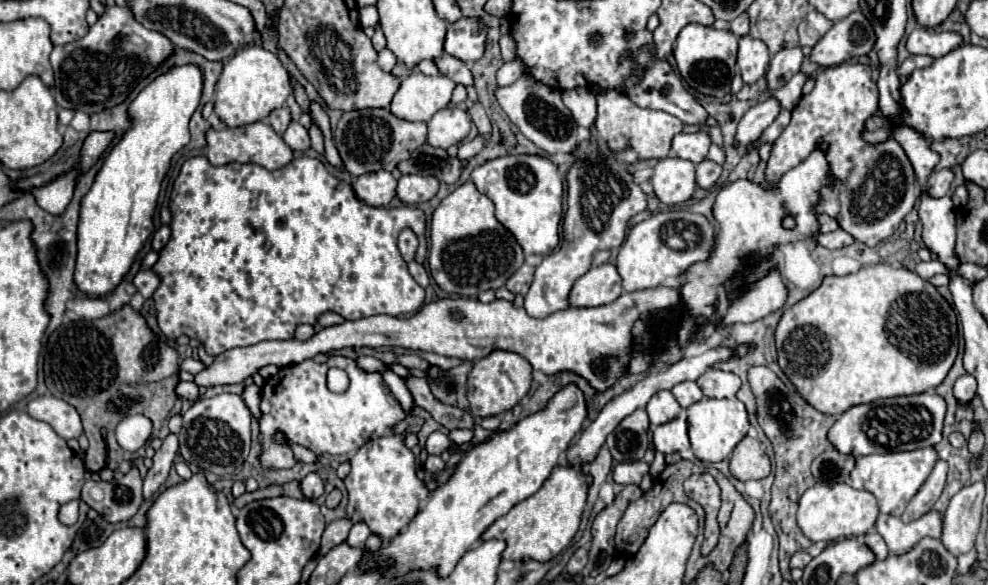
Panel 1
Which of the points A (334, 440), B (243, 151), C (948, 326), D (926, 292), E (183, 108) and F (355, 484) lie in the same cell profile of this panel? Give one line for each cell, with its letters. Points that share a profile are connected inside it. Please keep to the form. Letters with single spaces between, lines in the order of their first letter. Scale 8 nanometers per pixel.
A
B
C D
E
F

